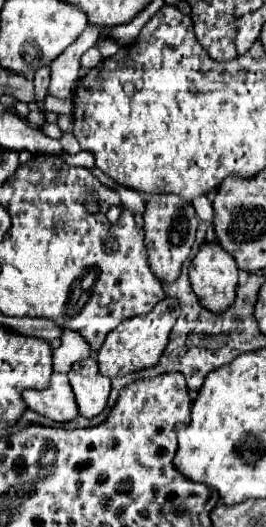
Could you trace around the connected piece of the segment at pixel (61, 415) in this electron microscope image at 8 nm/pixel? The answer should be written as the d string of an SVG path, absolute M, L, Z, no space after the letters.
M53 372L49 388L25 390L23 400L27 402L27 406L33 412L37 412L53 422L65 424L65 422L71 422L79 416L69 378L67 378L67 374L61 374L61 372Z

